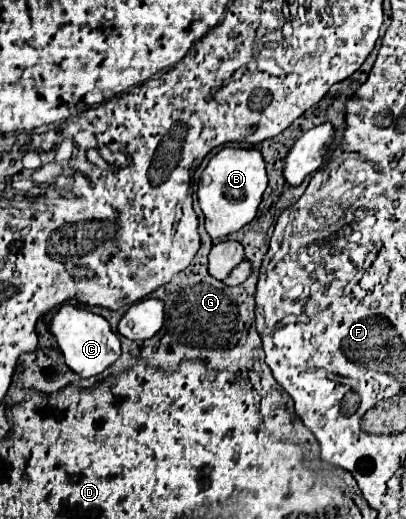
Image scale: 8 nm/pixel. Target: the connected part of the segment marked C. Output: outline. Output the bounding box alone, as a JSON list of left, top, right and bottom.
[50,305,122,377]

